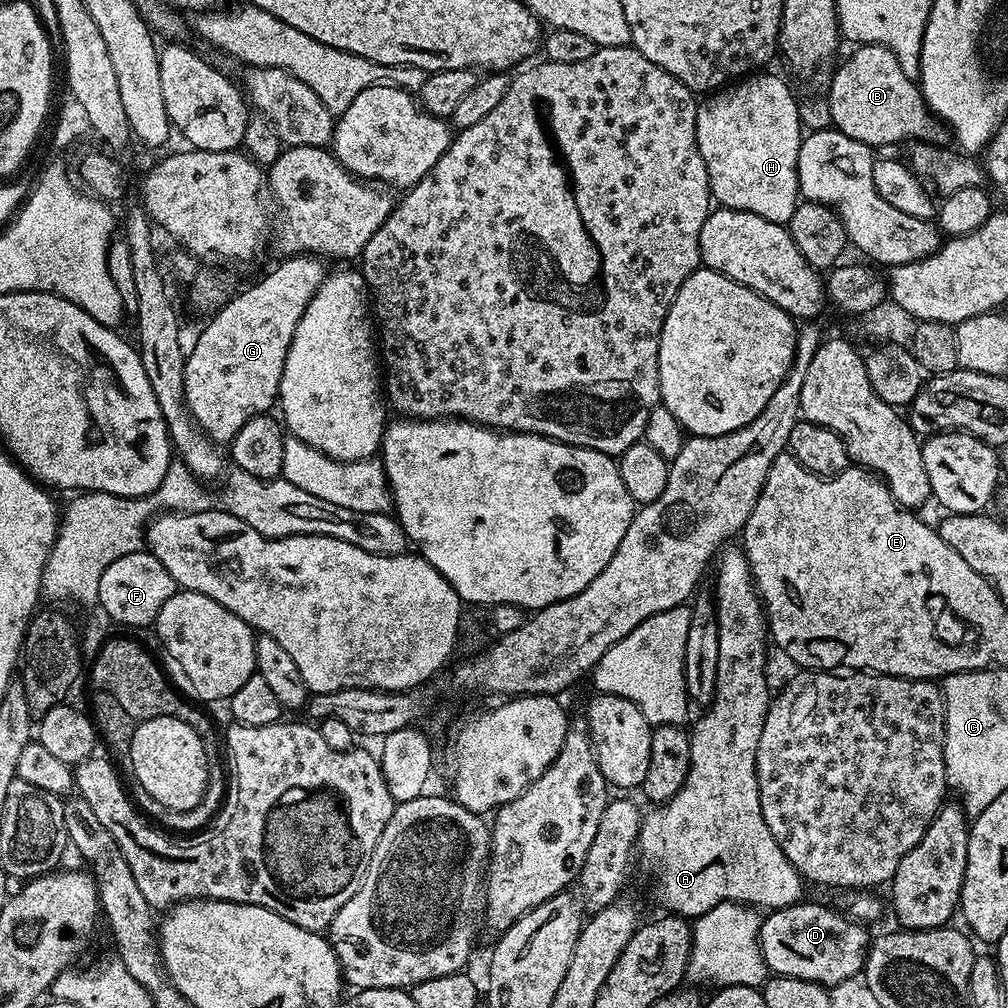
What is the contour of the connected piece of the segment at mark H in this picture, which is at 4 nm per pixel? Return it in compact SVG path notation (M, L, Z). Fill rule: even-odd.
M768 71L749 74L699 101L696 109L696 145L702 154L702 162L706 162L713 201L719 207L758 214L775 224L787 225L801 199L798 182L801 105L796 104L791 86L782 77Z

